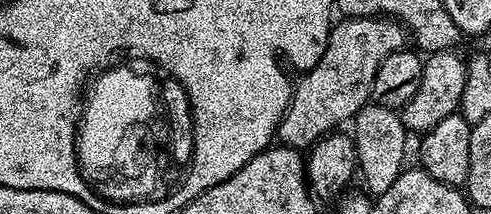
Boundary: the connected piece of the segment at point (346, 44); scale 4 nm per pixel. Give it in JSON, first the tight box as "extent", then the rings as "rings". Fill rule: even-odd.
{"extent":[277,16,405,150],"rings":[[[353,16],[340,21],[332,27],[325,54],[321,54],[317,66],[302,73],[294,85],[290,105],[279,124],[277,140],[280,145],[307,150],[343,126],[339,124],[354,121],[355,115],[371,100],[373,78],[377,78],[381,62],[404,47],[405,29],[397,20]]]}

